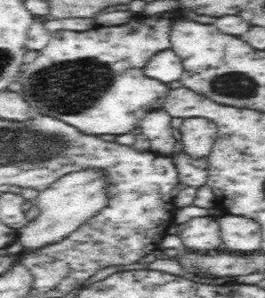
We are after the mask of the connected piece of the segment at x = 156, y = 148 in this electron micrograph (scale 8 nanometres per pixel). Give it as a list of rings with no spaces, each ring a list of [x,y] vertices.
[[[162,108],[148,111],[138,126],[141,133],[150,140],[149,150],[155,156],[169,157],[173,154],[178,137],[170,121],[171,116]]]

